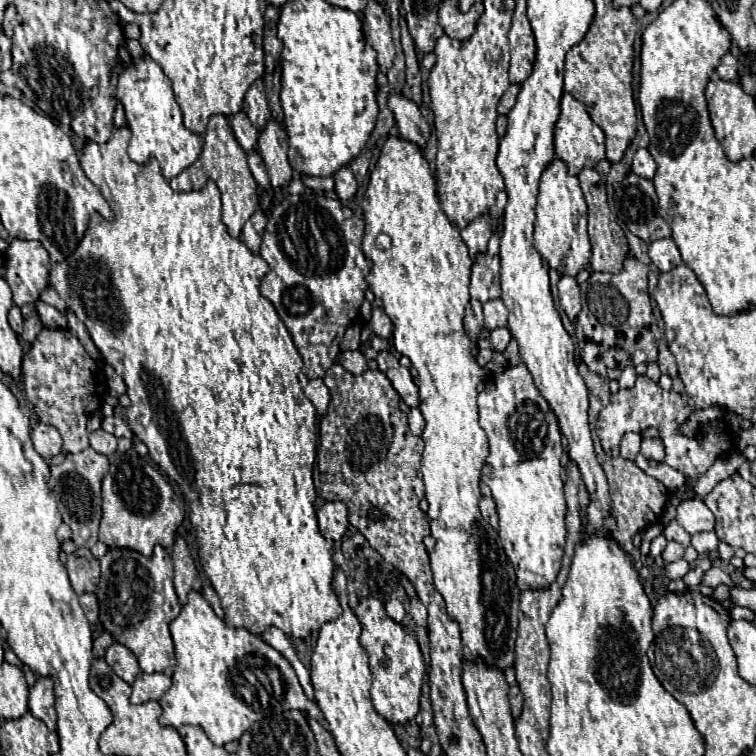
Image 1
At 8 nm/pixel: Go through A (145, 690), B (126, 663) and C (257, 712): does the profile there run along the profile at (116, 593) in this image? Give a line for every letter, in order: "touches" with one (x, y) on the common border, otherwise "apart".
A: touches (156, 672)
B: touches (131, 652)
C: touches (172, 639)

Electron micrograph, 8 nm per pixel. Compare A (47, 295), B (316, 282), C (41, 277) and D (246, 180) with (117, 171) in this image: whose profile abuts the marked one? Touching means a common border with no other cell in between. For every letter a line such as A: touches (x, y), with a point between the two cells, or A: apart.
A: touches (61, 298)
B: touches (275, 308)
C: touches (48, 275)
D: touches (220, 201)

